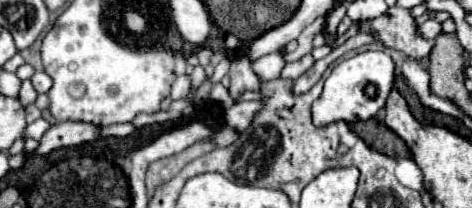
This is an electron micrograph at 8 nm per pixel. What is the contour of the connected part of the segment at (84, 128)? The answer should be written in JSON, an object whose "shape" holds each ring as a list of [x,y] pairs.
{"shape":[[[63,121],[63,123],[55,123],[51,125],[45,135],[39,141],[37,147],[37,155],[47,155],[53,149],[61,149],[61,147],[77,147],[83,143],[89,143],[93,139],[97,139],[101,127],[93,125],[93,123],[83,123],[83,121]]]}

